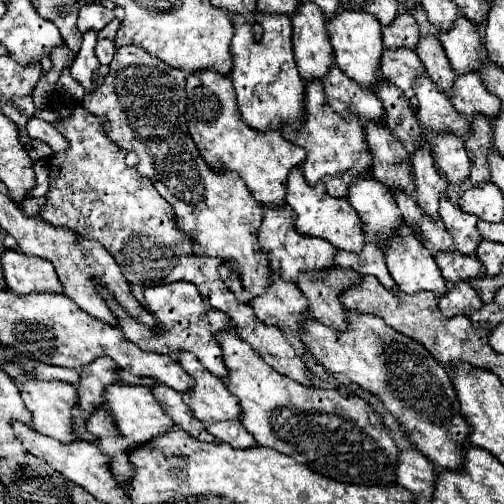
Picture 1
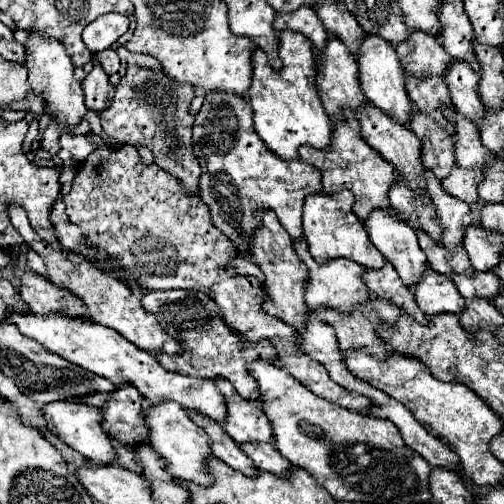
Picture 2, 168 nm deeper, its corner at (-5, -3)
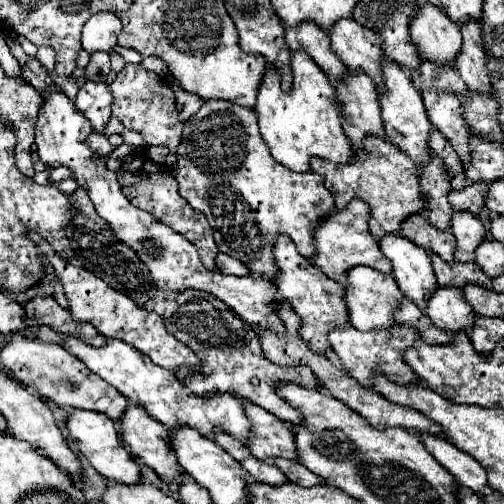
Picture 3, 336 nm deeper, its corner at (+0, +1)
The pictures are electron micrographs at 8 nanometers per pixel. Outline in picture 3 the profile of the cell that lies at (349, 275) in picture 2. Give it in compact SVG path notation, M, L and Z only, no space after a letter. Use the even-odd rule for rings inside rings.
M354 266L346 272L346 280L348 284L344 284L344 302L350 326L360 330L376 330L394 324L392 308L396 308L396 300L402 300L402 292L398 290L392 274L384 274L368 266Z

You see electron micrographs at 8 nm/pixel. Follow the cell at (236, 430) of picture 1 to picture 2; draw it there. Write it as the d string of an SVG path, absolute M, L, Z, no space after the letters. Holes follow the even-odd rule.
M243 444L241 450L257 464L259 470L269 470L279 476L289 476L293 466L273 448L273 444Z

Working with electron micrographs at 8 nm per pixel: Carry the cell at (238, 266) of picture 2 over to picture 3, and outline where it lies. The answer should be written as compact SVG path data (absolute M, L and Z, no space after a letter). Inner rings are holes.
M218 254L216 256L216 268L224 274L234 274L234 276L250 276L250 268L246 268L240 260L228 256L228 254Z

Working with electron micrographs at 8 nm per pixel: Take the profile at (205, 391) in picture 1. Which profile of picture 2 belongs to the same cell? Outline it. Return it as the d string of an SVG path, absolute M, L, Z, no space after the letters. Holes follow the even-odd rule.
M215 380L215 386L221 390L221 394L227 400L229 418L223 422L225 432L239 444L245 442L269 442L273 444L273 428L269 424L269 418L265 416L259 402L245 400L237 394L231 382L227 380Z

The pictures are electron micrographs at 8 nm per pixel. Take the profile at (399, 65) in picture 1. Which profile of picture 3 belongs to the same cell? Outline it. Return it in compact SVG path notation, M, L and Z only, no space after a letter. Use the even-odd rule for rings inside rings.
M422 92L424 108L428 120L434 128L438 128L450 146L458 152L462 160L468 160L468 124L464 124L464 116L460 116L460 100L456 94L448 92Z

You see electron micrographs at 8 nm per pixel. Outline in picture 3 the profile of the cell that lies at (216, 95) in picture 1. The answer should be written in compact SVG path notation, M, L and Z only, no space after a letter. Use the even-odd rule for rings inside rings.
M206 100L202 108L186 122L182 142L176 154L178 154L176 180L180 184L180 196L194 210L202 212L208 218L220 252L238 258L252 272L268 274L270 278L274 278L276 274L276 264L272 260L272 244L276 240L276 234L280 232L288 234L302 256L306 258L314 256L312 226L318 218L328 216L328 212L334 210L332 194L326 190L324 178L320 174L312 170L302 174L294 172L278 164L270 156L258 132L258 120L252 108L244 108L228 100Z

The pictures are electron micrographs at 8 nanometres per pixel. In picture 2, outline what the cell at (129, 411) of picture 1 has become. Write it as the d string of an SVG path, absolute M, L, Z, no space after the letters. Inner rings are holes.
M165 402L165 404L155 404L145 410L145 420L149 424L149 444L153 450L159 452L163 460L167 460L167 472L175 476L177 480L187 480L195 482L199 486L209 486L213 484L213 476L209 476L207 470L207 460L213 458L211 446L213 440L209 442L209 436L205 430L201 430L187 414L187 410L181 408L177 402Z

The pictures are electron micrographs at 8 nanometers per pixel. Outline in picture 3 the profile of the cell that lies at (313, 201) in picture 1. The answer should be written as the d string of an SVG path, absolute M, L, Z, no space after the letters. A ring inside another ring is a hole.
M354 198L346 208L318 220L312 236L316 248L316 256L312 258L314 266L318 266L328 278L336 280L338 284L344 284L344 272L352 266L372 266L382 272L392 270L390 260L380 252L378 242L368 232L368 204L364 204L360 198Z

